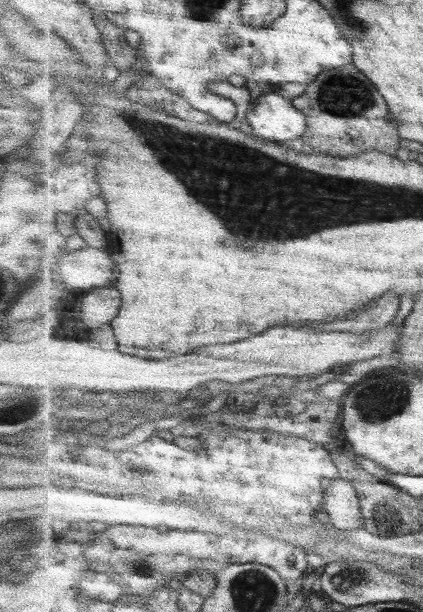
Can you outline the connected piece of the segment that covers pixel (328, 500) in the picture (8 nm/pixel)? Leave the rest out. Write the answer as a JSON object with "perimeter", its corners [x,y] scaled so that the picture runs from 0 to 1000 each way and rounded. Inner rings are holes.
{"perimeter":[[[787,783],[785,791],[768,799],[768,822],[764,833],[780,842],[785,861],[816,868],[865,861],[853,812],[827,786]]]}

